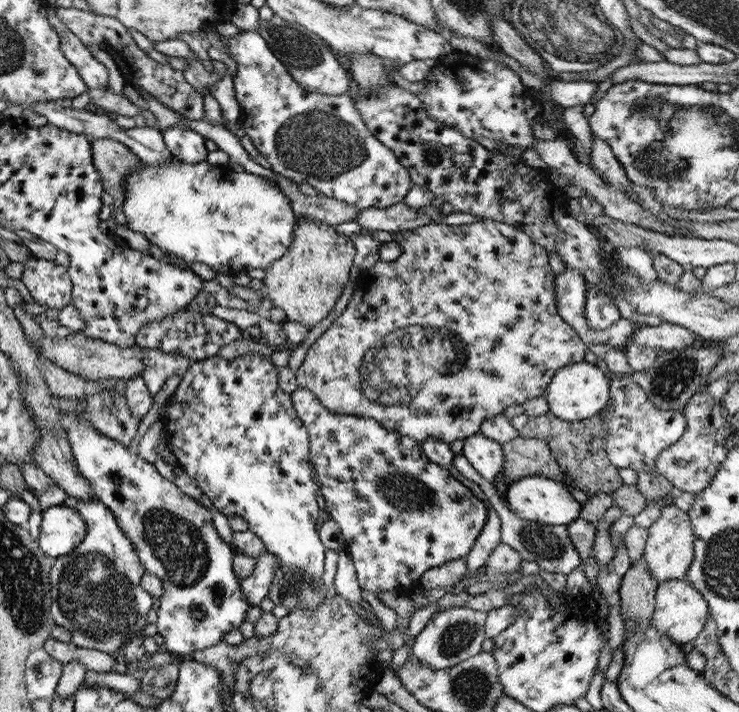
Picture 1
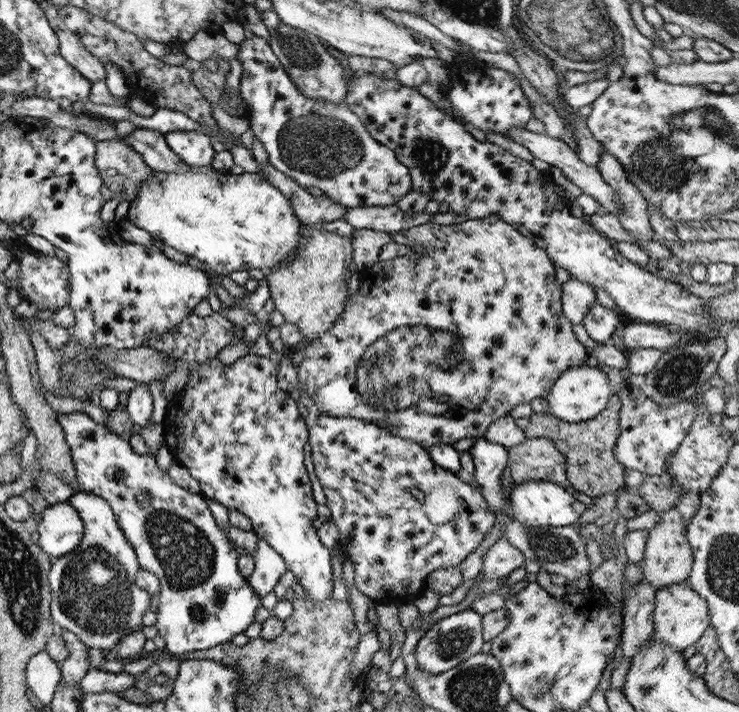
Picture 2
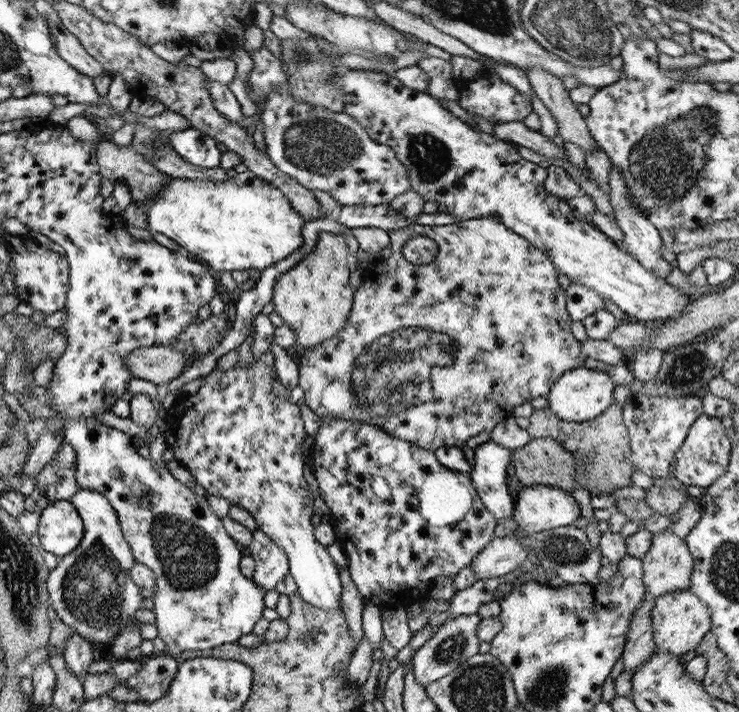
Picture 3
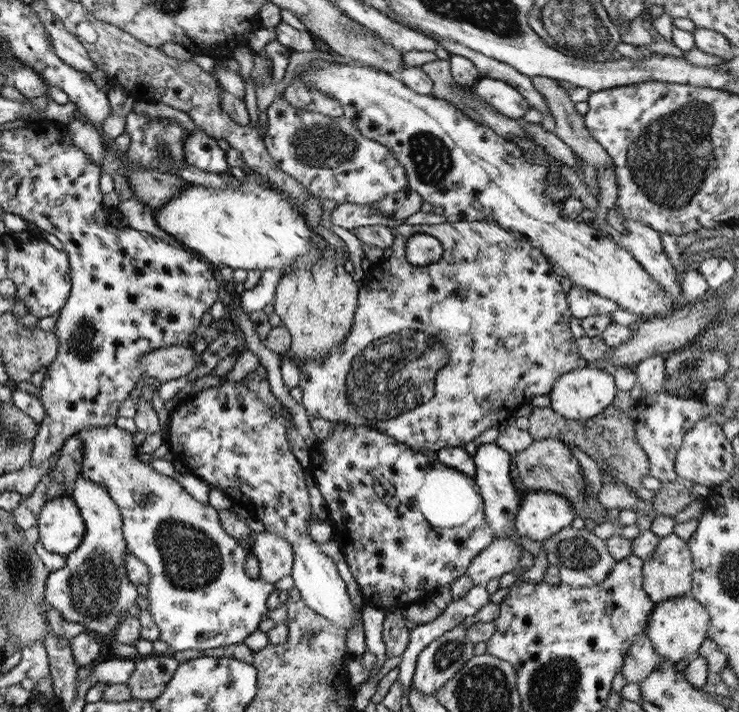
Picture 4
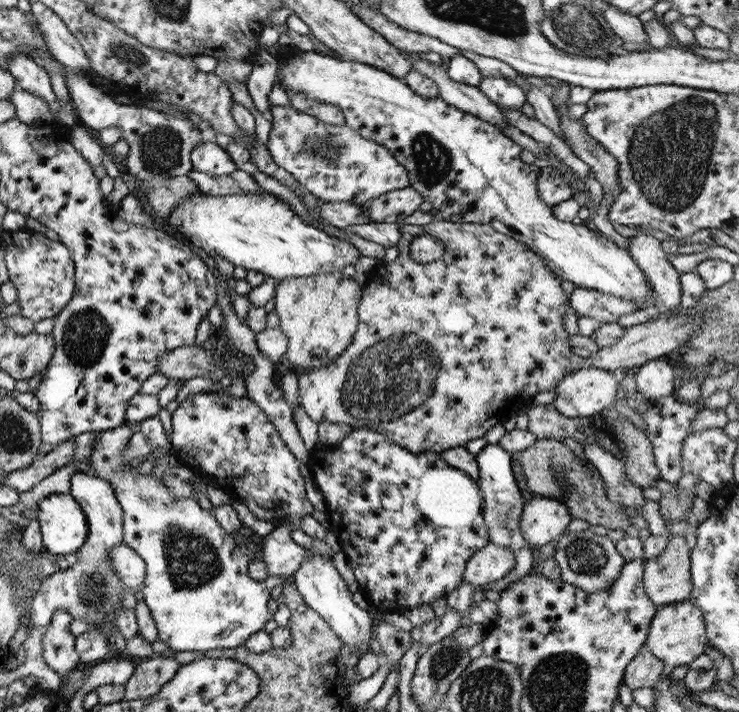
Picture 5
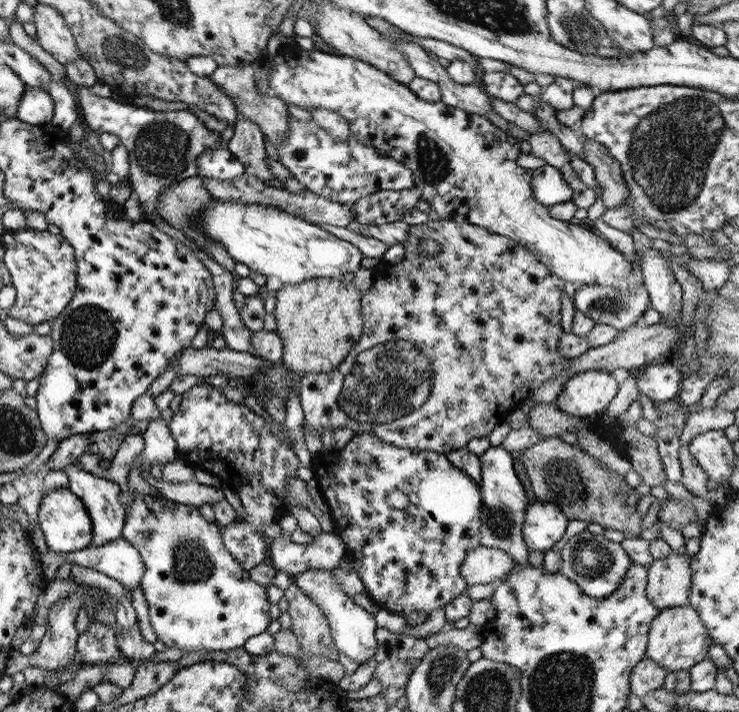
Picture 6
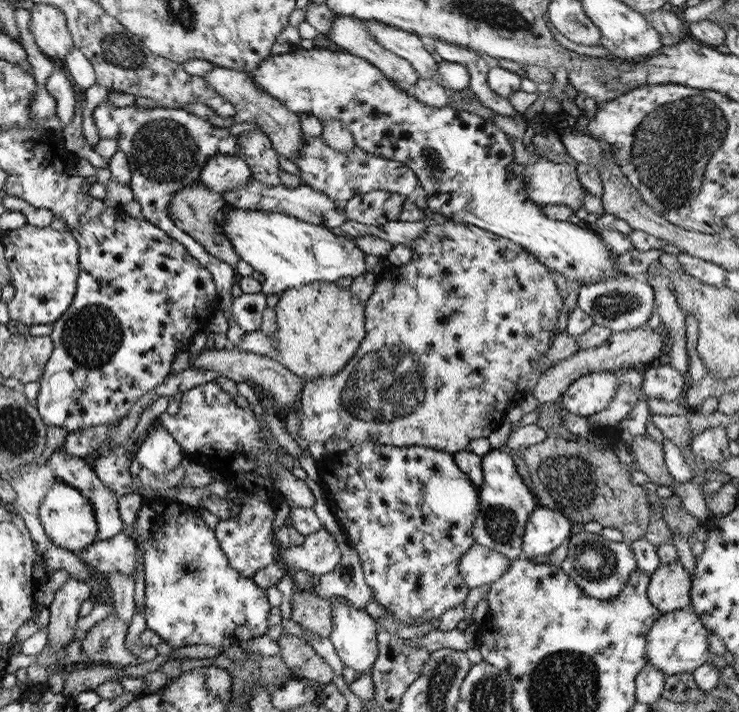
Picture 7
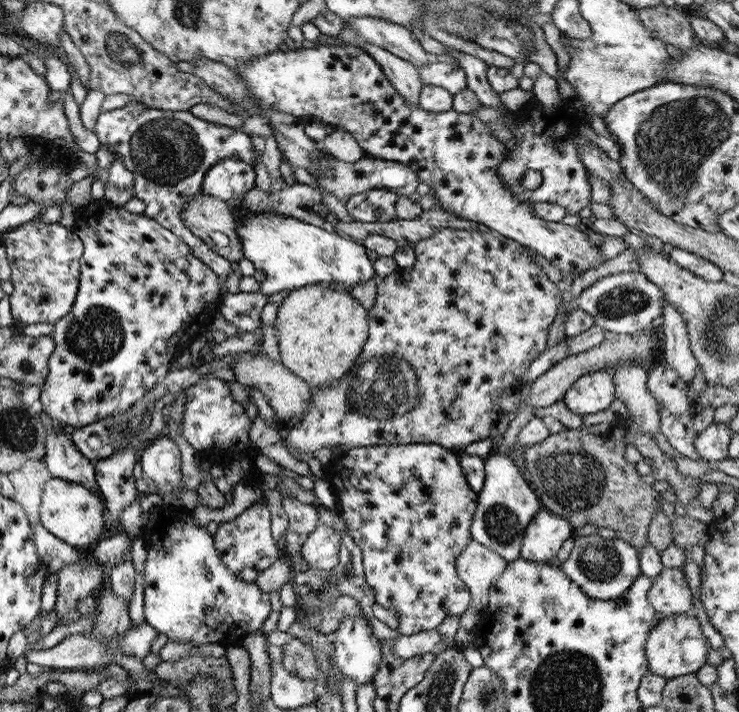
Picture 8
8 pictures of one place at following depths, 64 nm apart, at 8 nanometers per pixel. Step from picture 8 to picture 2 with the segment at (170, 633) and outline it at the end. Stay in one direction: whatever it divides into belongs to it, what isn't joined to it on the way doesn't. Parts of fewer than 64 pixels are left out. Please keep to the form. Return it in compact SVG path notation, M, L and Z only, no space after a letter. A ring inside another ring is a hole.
M56 413L64 439L70 448L76 479L83 491L99 496L111 507L117 525L125 540L133 547L140 568L152 572L159 581L157 612L154 627L163 638L165 650L173 657L182 656L194 650L231 642L233 636L242 633L253 623L259 598L237 572L238 554L235 546L215 524L205 498L201 494L189 493L175 485L160 469L154 457L137 454L129 447L128 439L121 438L107 427L95 423L83 413Z

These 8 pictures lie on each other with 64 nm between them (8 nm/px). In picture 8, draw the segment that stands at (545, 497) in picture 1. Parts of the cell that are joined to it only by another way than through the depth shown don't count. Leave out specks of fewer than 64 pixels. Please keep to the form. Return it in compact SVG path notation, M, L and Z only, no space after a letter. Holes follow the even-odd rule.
M540 508L525 527L520 545L522 559L547 564L564 540L570 538L573 529L561 516Z

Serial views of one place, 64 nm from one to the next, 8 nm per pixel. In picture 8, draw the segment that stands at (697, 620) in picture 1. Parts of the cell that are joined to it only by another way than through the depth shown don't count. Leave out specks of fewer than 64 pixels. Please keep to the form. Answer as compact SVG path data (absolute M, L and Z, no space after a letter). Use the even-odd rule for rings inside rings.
M678 614L662 617L649 631L644 644L644 655L647 659L648 671L667 680L694 673L698 668L701 668L708 656L708 649L708 641L703 636L697 619L694 616Z

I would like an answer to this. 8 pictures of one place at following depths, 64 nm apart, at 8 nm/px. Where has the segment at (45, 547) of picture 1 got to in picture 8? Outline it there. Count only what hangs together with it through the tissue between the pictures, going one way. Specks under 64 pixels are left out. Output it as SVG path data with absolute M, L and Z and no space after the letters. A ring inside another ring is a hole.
M52 476L44 484L40 500L38 520L40 520L42 528L65 544L74 548L87 547L102 537L103 499L99 498L96 492L79 483Z

